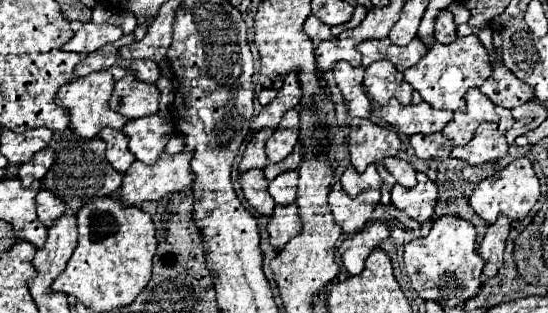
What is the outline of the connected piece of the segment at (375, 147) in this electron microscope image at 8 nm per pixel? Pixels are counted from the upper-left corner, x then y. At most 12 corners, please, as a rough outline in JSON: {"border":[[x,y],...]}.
{"border":[[351,119],[351,165],[367,165],[395,157],[397,133],[367,119]]}

